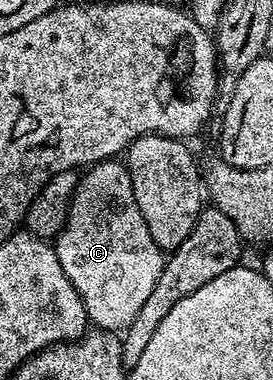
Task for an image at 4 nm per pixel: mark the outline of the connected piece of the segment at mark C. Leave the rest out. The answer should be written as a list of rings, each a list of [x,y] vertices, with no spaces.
[[[108,160],[106,162],[97,162],[84,174],[87,175],[84,178],[80,177],[76,181],[75,192],[71,196],[67,211],[67,222],[63,226],[63,231],[54,239],[55,255],[57,256],[57,260],[61,260],[61,268],[65,272],[65,276],[69,276],[73,288],[77,288],[77,292],[81,296],[81,304],[85,304],[88,323],[92,327],[101,330],[122,332],[127,329],[129,324],[133,324],[133,320],[137,317],[137,312],[141,312],[141,307],[145,304],[145,299],[153,292],[153,288],[157,284],[157,276],[161,276],[161,272],[163,271],[165,252],[153,240],[153,236],[149,236],[149,227],[145,224],[145,216],[141,216],[141,208],[137,208],[137,200],[133,196],[131,177],[129,176],[126,165],[122,161]]]

